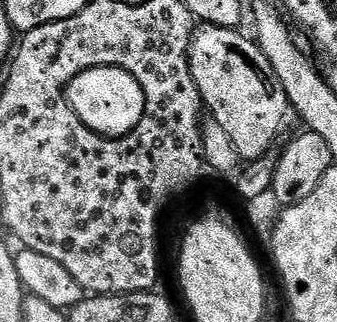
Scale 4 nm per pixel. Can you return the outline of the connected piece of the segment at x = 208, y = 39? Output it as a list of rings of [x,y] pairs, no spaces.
[[[201,24],[192,34],[188,62],[201,102],[207,112],[208,109],[212,112],[209,113],[211,120],[217,121],[230,134],[241,162],[251,163],[273,152],[272,144],[284,120],[290,117],[290,106],[270,59],[251,36],[242,34],[240,29]]]

